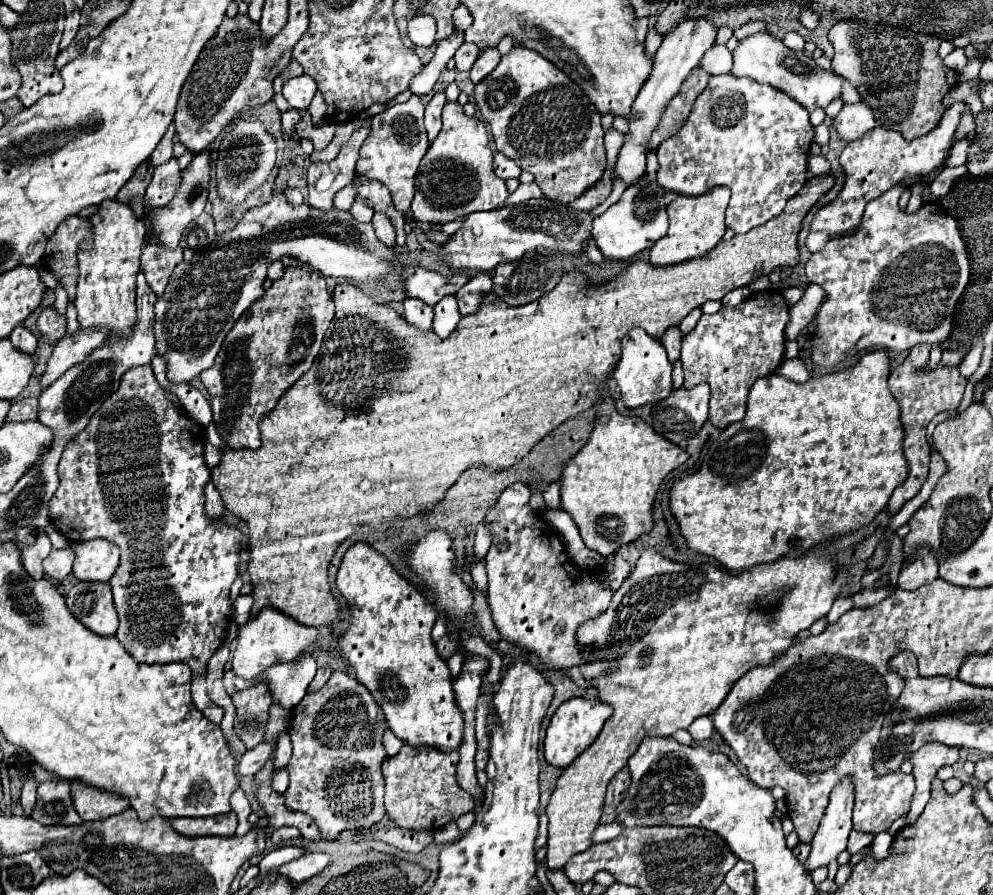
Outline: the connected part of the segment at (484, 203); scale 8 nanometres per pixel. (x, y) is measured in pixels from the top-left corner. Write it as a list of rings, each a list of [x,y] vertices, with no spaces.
[[[447,102],[441,120],[443,128],[425,152],[415,176],[415,198],[411,204],[415,220],[447,224],[467,216],[469,212],[499,208],[509,198],[509,192],[505,180],[497,178],[493,172],[493,152],[489,148],[485,122],[467,118],[459,102]]]

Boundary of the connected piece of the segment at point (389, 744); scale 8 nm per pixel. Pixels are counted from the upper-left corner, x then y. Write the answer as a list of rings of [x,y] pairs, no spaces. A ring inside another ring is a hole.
[[[389,728],[383,732],[383,746],[385,746],[385,752],[397,754],[399,748],[401,748],[401,744],[403,744],[403,742],[401,742]]]

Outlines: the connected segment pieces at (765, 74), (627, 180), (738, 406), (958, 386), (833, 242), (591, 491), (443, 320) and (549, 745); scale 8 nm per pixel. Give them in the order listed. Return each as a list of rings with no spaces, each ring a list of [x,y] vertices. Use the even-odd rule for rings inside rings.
[[[767,32],[741,40],[737,50],[733,52],[733,60],[735,60],[731,70],[733,76],[739,76],[739,78],[745,76],[761,84],[771,84],[773,88],[791,96],[809,112],[815,108],[827,108],[833,100],[841,98],[841,90],[843,90],[841,76],[837,76],[831,70],[823,70],[821,66],[817,66],[817,62],[811,56],[785,48],[781,40],[769,36]]]
[[[685,20],[679,24],[679,28],[675,28],[669,36],[663,38],[659,50],[653,56],[651,74],[649,74],[647,82],[643,84],[643,88],[639,90],[639,94],[633,102],[633,108],[629,112],[629,132],[623,136],[625,140],[617,154],[617,162],[613,166],[613,170],[617,170],[617,176],[623,184],[629,186],[631,182],[637,182],[645,174],[647,144],[649,144],[653,130],[661,122],[661,116],[667,108],[665,104],[671,102],[671,98],[679,92],[683,80],[699,64],[703,54],[713,46],[715,36],[717,36],[717,28],[713,28],[713,24],[709,24],[707,20]]]
[[[775,288],[761,290],[743,300],[737,308],[723,306],[717,314],[703,314],[697,326],[683,336],[681,362],[685,370],[685,386],[707,382],[711,386],[709,422],[715,428],[727,428],[745,416],[747,392],[763,374],[773,374],[785,356],[785,326],[789,322],[789,306]]]
[[[913,348],[909,355],[895,370],[891,370],[889,374],[889,390],[895,396],[895,400],[899,402],[901,408],[901,422],[903,422],[903,430],[905,430],[905,440],[903,440],[903,452],[909,464],[909,472],[903,484],[897,486],[897,490],[893,490],[891,498],[889,498],[889,516],[897,514],[899,508],[913,498],[925,476],[927,476],[927,468],[929,468],[929,444],[925,438],[925,426],[929,426],[931,418],[937,416],[939,412],[945,410],[955,410],[959,408],[961,400],[963,400],[963,392],[967,386],[967,378],[963,378],[959,374],[957,368],[935,368],[931,372],[922,372],[921,368],[927,366],[929,361],[929,348]]]
[[[899,184],[894,186],[887,192],[885,196],[881,196],[881,200],[873,200],[867,208],[865,208],[865,214],[863,214],[863,220],[861,224],[851,232],[851,234],[845,234],[845,236],[835,236],[827,242],[827,246],[821,250],[821,252],[815,252],[809,262],[805,264],[805,272],[807,272],[807,280],[813,282],[813,284],[819,284],[823,290],[825,290],[825,300],[817,312],[817,332],[814,332],[812,336],[813,352],[811,352],[811,360],[819,366],[837,366],[839,362],[843,362],[847,356],[851,354],[857,354],[857,352],[863,352],[863,350],[869,350],[869,348],[885,348],[887,352],[891,354],[903,354],[903,352],[909,352],[913,346],[919,346],[919,344],[927,344],[927,346],[941,346],[945,344],[951,334],[953,334],[953,314],[955,314],[955,306],[965,290],[965,286],[969,284],[969,276],[971,276],[971,270],[969,270],[969,254],[967,254],[967,248],[965,248],[965,242],[961,240],[961,232],[959,232],[959,226],[957,226],[957,218],[949,212],[945,212],[945,208],[939,208],[939,200],[935,202],[925,202],[917,212],[913,214],[907,214],[907,212],[901,212],[898,206],[899,193],[903,193],[904,186]]]
[[[611,398],[597,404],[595,428],[585,446],[561,470],[561,506],[571,514],[587,548],[603,556],[653,528],[651,506],[665,474],[681,466],[687,452],[669,444],[637,416],[621,416]]]
[[[455,296],[441,298],[435,304],[433,312],[435,312],[435,316],[433,316],[433,332],[437,332],[441,338],[445,338],[449,332],[453,332],[453,328],[457,326],[457,322],[461,318]]]
[[[571,698],[563,702],[557,712],[553,714],[547,734],[545,734],[545,760],[551,766],[557,768],[567,768],[593,740],[603,728],[603,722],[611,716],[613,708],[601,700],[587,700],[587,698]]]

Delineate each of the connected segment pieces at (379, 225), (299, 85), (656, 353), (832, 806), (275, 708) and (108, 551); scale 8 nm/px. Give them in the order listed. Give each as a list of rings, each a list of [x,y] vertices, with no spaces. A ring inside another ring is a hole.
[[[375,214],[373,216],[373,228],[375,228],[375,234],[377,234],[377,238],[383,242],[383,244],[387,244],[387,246],[395,246],[395,230],[393,230],[393,226],[391,226],[391,222],[389,222],[389,218],[385,216],[385,214]]]
[[[297,76],[297,78],[291,78],[283,84],[283,96],[285,100],[293,106],[293,108],[299,108],[299,110],[305,110],[311,102],[311,98],[315,96],[315,90],[317,90],[317,84],[309,78],[309,76]]]
[[[633,328],[627,332],[627,336],[621,340],[621,358],[617,366],[611,372],[611,378],[617,382],[621,390],[621,400],[627,408],[637,408],[649,402],[663,400],[665,396],[671,394],[673,390],[673,380],[671,380],[671,362],[667,358],[667,352],[659,340],[649,336],[641,328]]]
[[[843,780],[833,790],[825,816],[811,842],[811,854],[803,864],[807,872],[813,872],[819,866],[827,866],[847,848],[847,838],[853,830],[851,810],[853,810],[853,784],[849,784],[849,780]]]
[[[271,704],[269,720],[267,720],[267,726],[265,726],[265,742],[269,742],[269,740],[277,742],[279,734],[287,728],[287,718],[289,718],[289,710],[285,710],[279,704]]]
[[[103,538],[87,542],[71,542],[71,550],[75,552],[73,574],[79,580],[107,582],[117,570],[119,560],[117,546]]]

